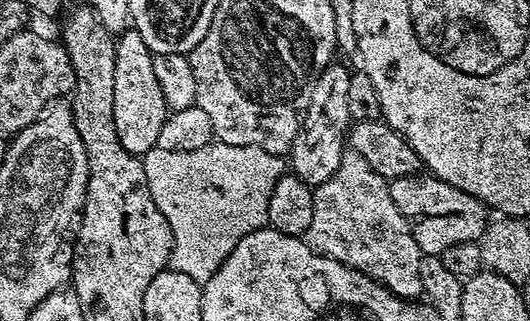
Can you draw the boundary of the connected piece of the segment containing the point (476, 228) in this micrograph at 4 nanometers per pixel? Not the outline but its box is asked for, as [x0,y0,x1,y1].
[388,174,490,256]

